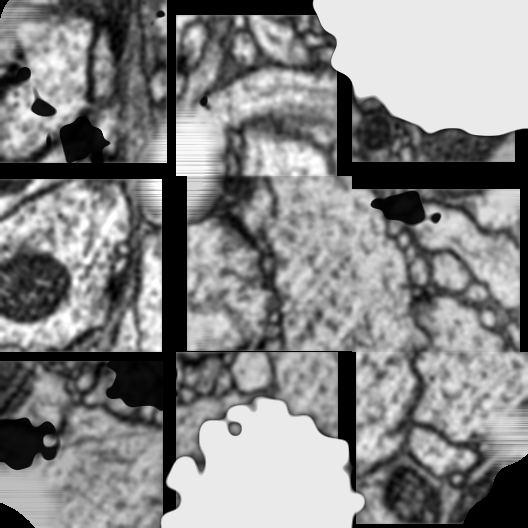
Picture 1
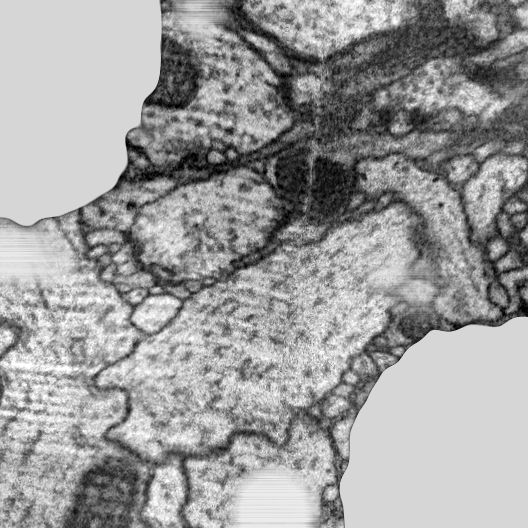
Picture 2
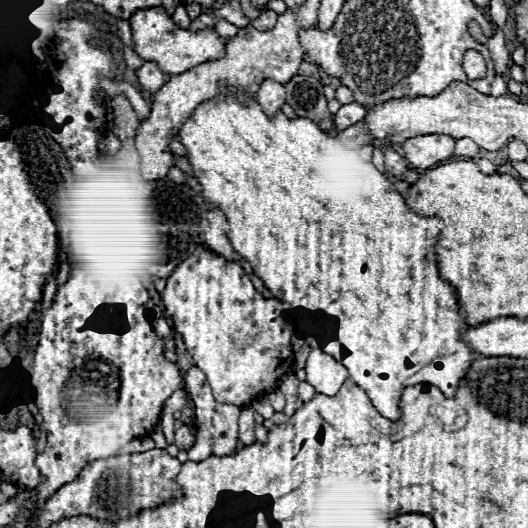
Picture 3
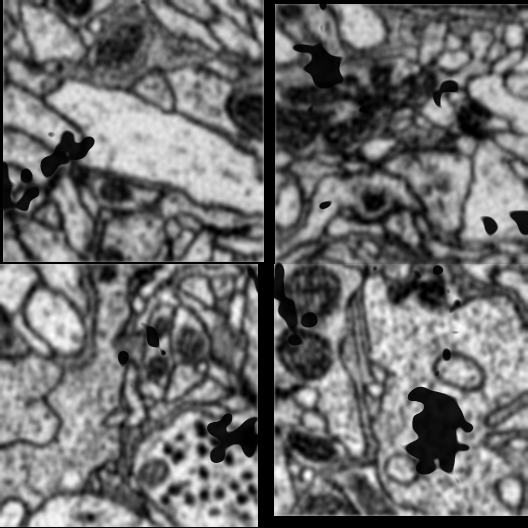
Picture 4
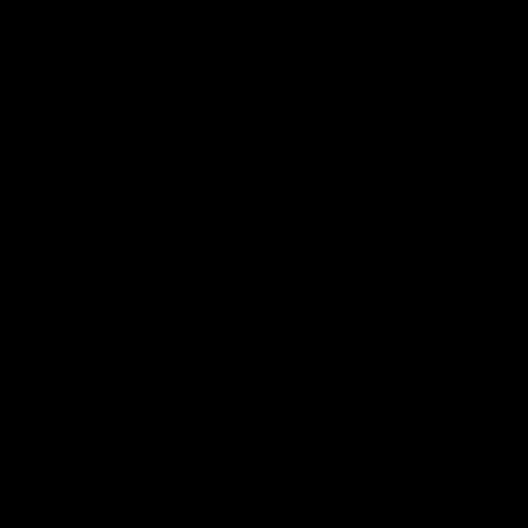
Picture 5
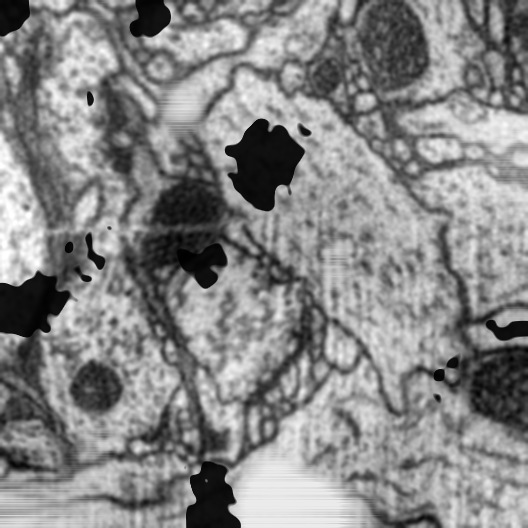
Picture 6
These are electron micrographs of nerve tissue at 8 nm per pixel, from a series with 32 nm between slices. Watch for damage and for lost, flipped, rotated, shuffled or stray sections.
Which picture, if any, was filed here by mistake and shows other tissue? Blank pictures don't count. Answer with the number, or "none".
4

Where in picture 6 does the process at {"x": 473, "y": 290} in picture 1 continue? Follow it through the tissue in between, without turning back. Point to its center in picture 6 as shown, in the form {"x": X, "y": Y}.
{"x": 474, "y": 153}

